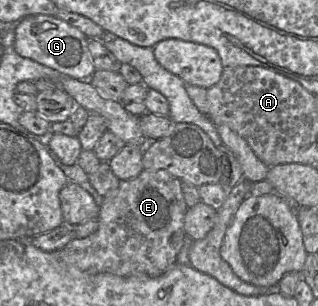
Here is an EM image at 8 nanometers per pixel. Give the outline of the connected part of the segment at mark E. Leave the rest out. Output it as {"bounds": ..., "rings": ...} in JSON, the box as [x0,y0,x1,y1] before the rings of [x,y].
{"bounds":[55,169,187,278],"rings":[[[143,169],[133,179],[120,180],[118,189],[103,198],[96,218],[98,228],[94,233],[71,240],[55,253],[64,264],[90,274],[110,273],[122,277],[143,275],[155,278],[176,263],[185,242],[184,220],[187,209],[178,178],[164,170]]]}

